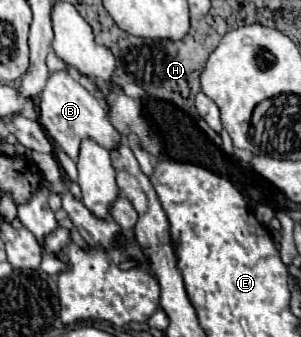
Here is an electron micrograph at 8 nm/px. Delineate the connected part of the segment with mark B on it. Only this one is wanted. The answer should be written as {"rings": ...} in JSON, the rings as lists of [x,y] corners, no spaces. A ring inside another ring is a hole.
{"rings":[[[54,72],[48,78],[48,84],[40,94],[38,110],[40,110],[38,122],[42,124],[42,128],[56,142],[56,146],[62,148],[74,162],[78,160],[80,142],[86,138],[94,140],[106,150],[116,150],[122,142],[122,134],[114,128],[102,104],[86,88],[82,88],[68,72]]]}

